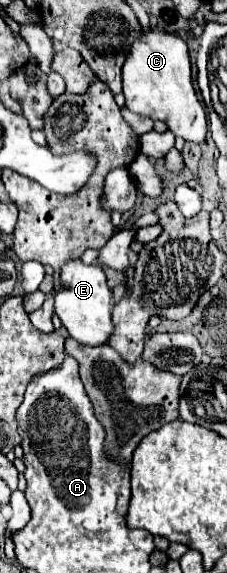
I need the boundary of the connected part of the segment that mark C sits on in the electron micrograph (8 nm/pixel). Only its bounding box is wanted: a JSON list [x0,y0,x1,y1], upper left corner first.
[122,25,206,143]

